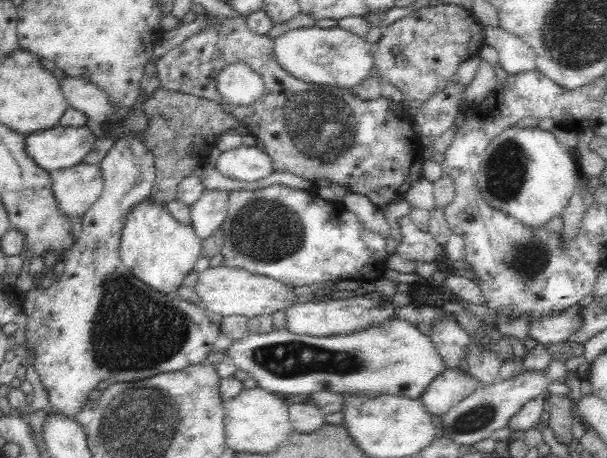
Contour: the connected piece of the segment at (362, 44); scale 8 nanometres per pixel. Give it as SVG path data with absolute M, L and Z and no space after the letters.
M300 27L286 31L273 41L274 55L282 70L302 82L351 88L366 81L374 67L372 45L340 27Z

